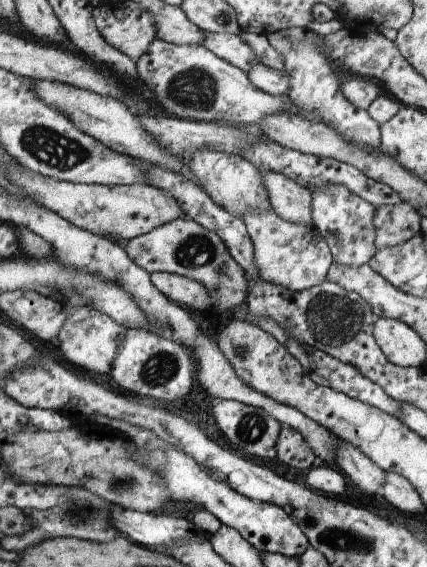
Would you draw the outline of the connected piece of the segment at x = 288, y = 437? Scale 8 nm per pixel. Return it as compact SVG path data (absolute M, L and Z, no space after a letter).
M287 425L282 427L277 442L277 458L299 470L310 470L316 454L307 444L305 437L298 430Z

